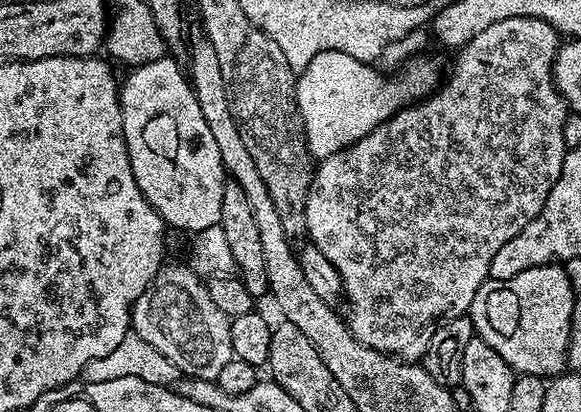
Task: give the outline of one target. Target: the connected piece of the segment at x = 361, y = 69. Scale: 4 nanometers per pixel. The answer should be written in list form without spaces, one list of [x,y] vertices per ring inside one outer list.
[[[322,52],[313,58],[313,62],[309,62],[307,68],[298,73],[295,82],[295,105],[299,107],[297,119],[307,151],[316,161],[329,158],[341,149],[348,148],[353,142],[365,138],[377,126],[384,124],[390,116],[395,116],[403,108],[430,97],[441,84],[438,62],[430,60],[427,56],[413,57],[404,66],[403,72],[397,73],[396,76],[382,76],[375,67],[374,63],[358,60],[344,52]]]

